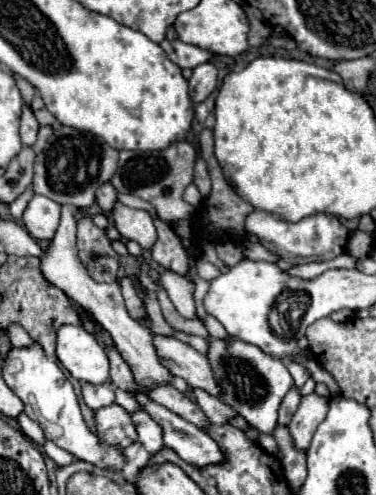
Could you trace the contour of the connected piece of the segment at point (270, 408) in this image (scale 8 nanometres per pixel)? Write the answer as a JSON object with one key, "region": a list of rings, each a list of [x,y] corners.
{"region":[[[230,335],[226,339],[210,337],[206,357],[214,371],[214,379],[218,379],[218,387],[222,387],[220,401],[228,405],[234,413],[242,415],[254,429],[262,433],[272,433],[278,421],[280,401],[294,385],[286,365],[280,359],[262,353],[258,347],[248,345]]]}

